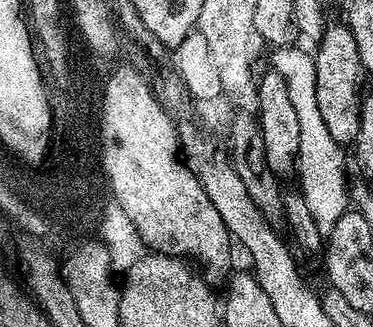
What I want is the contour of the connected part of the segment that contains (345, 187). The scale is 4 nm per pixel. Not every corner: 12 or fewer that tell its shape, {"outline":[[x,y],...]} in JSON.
{"outline":[[271,51],[298,115],[299,193],[328,236],[350,210],[345,147],[318,109],[316,60]]}

